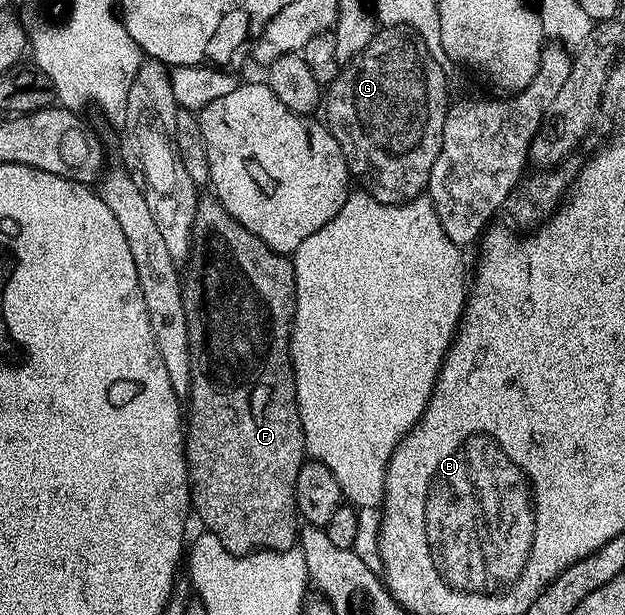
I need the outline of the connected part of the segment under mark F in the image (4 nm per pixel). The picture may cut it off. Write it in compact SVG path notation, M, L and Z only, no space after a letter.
M216 198L208 199L202 199L195 210L193 249L189 252L181 285L183 310L187 310L187 338L191 354L191 390L187 397L187 423L183 428L185 433L185 463L189 465L191 508L195 516L198 516L205 523L202 525L208 531L213 532L215 538L219 538L219 542L223 542L223 546L232 556L247 556L250 552L262 550L282 552L294 547L299 540L295 482L299 478L302 464L307 459L303 426L295 398L293 364L289 361L289 332L293 329L293 311L295 310L293 262L288 255L271 250L260 238L244 228L238 220L231 218L231 214L227 214L227 210Z

